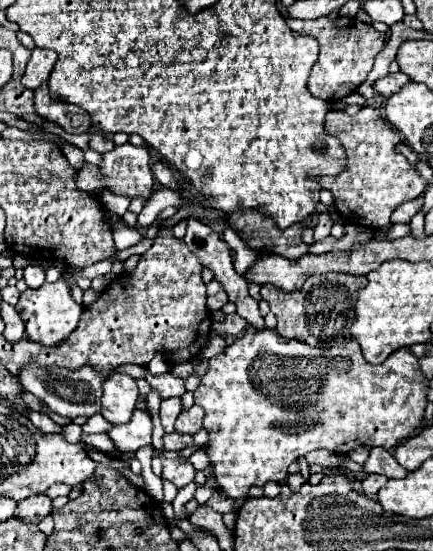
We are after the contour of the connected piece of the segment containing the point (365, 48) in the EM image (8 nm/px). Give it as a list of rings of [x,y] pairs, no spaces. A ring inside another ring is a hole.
[[[319,17],[315,21],[301,21],[301,19],[287,19],[289,27],[297,33],[315,37],[319,41],[319,59],[311,69],[309,75],[309,91],[311,95],[327,101],[327,103],[335,103],[345,99],[347,95],[355,93],[357,87],[367,79],[369,71],[373,69],[373,61],[375,55],[385,47],[385,35],[375,31],[373,25],[363,23],[359,19],[349,19],[349,17],[339,17],[335,21],[329,21],[327,17]]]

